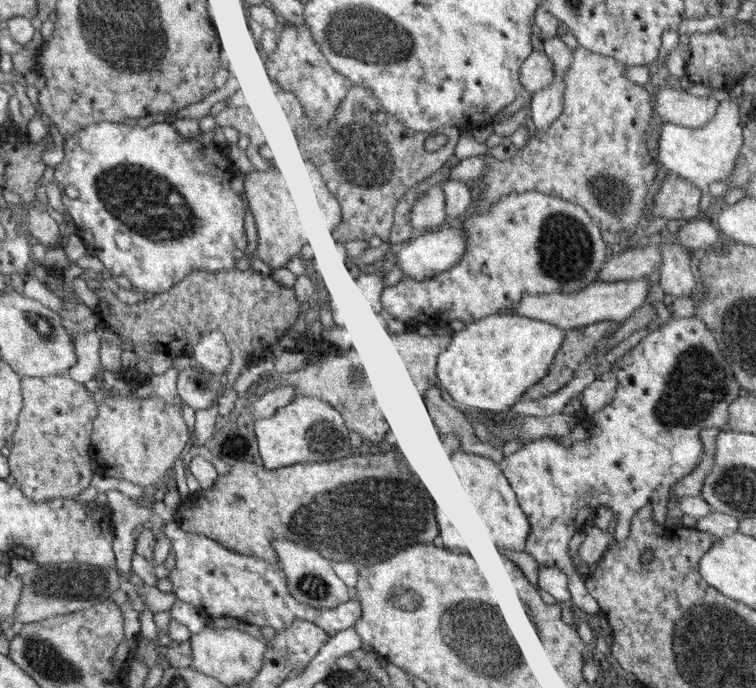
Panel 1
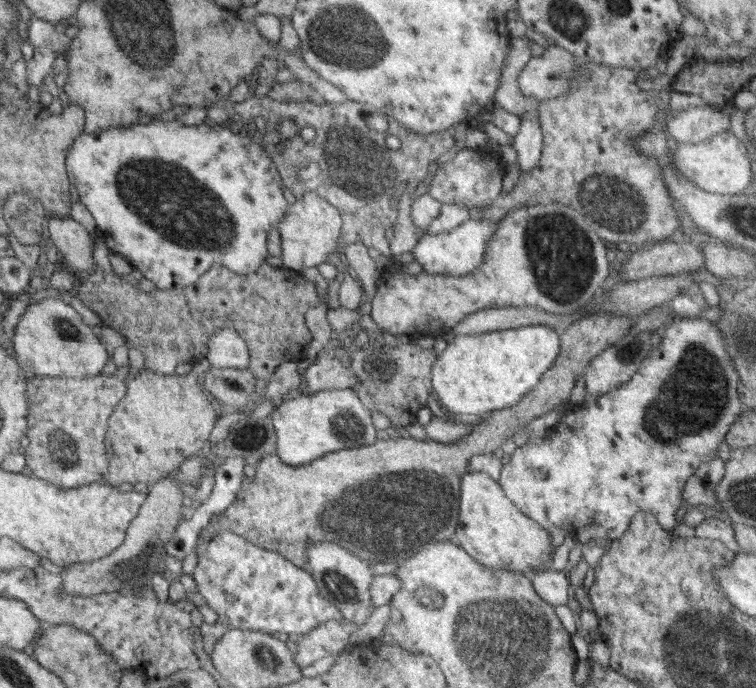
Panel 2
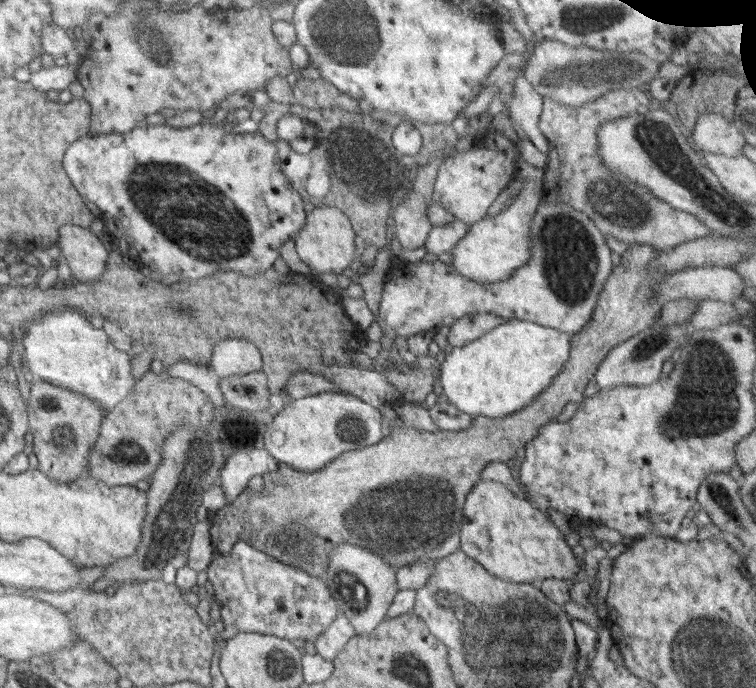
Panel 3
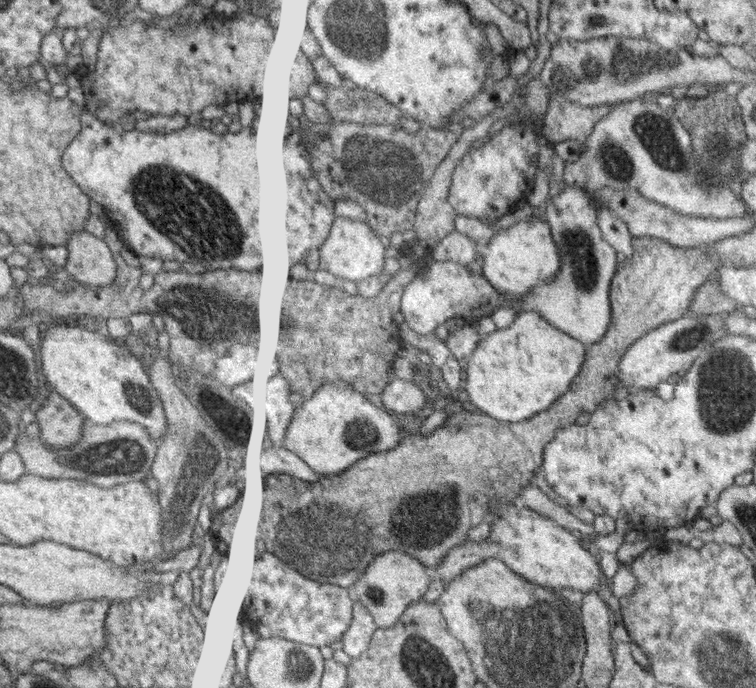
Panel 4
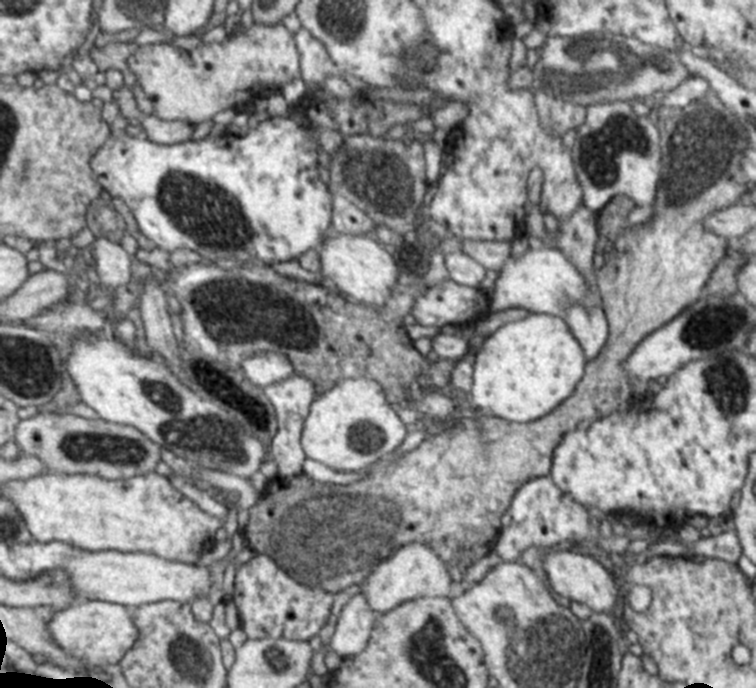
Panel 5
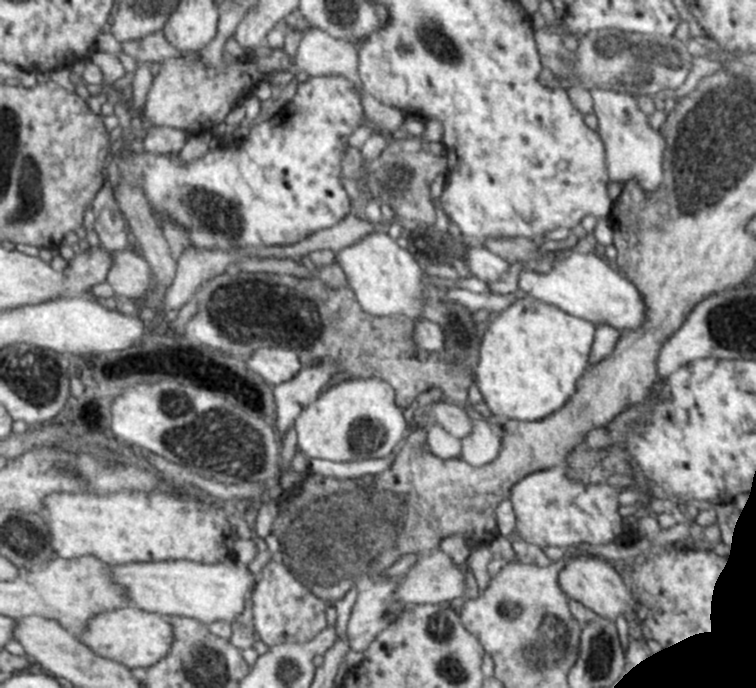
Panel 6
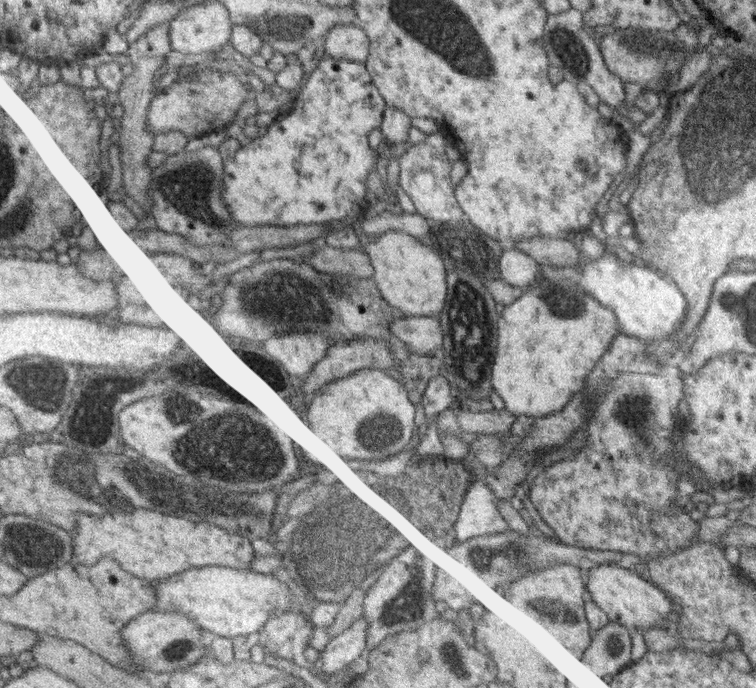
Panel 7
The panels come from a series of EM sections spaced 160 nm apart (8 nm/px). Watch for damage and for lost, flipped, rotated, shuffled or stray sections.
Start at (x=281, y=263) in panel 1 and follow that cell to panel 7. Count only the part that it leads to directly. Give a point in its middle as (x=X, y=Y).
(x=411, y=276)

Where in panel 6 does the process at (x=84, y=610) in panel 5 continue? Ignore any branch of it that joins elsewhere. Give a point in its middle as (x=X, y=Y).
(x=139, y=638)

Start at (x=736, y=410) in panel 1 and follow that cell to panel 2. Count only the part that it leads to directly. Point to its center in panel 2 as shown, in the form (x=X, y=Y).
(x=748, y=431)

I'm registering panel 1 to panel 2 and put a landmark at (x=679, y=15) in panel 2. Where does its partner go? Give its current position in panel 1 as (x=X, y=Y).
(x=687, y=11)

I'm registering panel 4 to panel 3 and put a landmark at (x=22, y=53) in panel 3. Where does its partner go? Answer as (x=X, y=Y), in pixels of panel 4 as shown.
(x=7, y=51)

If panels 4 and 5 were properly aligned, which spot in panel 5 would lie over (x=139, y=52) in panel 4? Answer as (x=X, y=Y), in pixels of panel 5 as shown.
(x=156, y=55)

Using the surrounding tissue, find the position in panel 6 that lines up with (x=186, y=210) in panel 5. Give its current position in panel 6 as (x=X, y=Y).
(x=187, y=213)

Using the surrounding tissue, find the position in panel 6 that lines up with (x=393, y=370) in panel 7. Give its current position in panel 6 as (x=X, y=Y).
(x=387, y=375)

